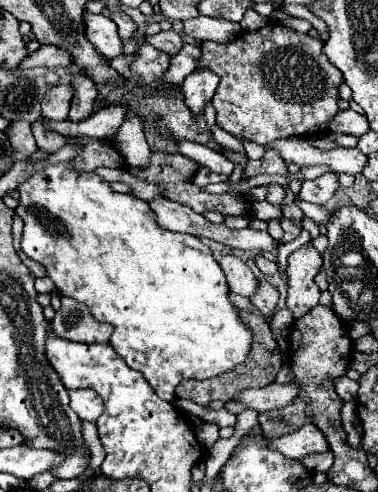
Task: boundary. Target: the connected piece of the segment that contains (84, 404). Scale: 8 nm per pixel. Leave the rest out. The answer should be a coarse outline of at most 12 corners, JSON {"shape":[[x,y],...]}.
{"shape":[[93,389],[69,391],[71,409],[83,421],[97,421],[105,411]]}

